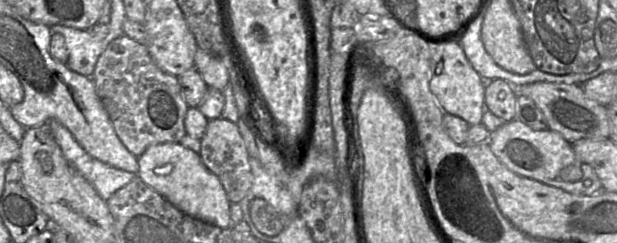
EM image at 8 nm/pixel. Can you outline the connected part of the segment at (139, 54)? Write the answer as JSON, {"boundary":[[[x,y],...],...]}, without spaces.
{"boundary":[[[125,34],[113,40],[100,55],[91,78],[118,138],[132,155],[138,158],[153,145],[180,143],[186,135],[184,121],[189,107],[181,94],[178,78],[161,70],[144,44]]]}

